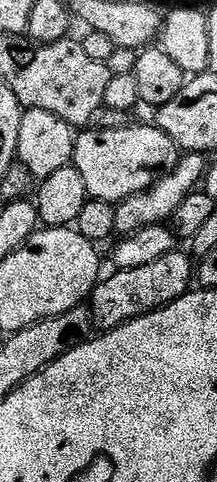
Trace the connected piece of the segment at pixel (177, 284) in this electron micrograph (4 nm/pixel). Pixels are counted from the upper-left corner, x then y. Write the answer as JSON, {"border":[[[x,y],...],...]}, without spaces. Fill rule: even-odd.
{"border":[[[177,251],[164,255],[147,267],[121,269],[113,272],[113,277],[105,276],[92,290],[90,298],[93,326],[100,331],[117,329],[119,325],[125,325],[126,322],[152,313],[155,309],[164,309],[177,301],[194,285],[194,261],[189,257],[183,251]]]}

